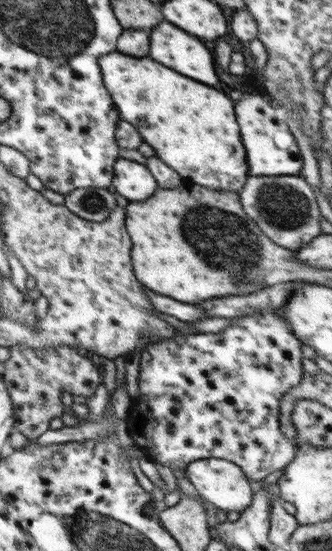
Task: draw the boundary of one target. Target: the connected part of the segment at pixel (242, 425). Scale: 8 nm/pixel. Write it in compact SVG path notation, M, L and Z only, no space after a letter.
M263 310L263 312L251 312L249 314L229 319L230 325L221 333L198 334L190 333L177 339L165 339L161 342L149 344L140 356L137 378L137 390L139 390L139 400L143 398L149 410L149 422L143 426L143 432L137 434L139 438L134 438L135 446L145 450L147 457L158 464L169 467L171 470L184 471L187 465L195 460L206 458L222 458L229 462L234 462L243 469L249 480L263 480L271 472L283 470L286 468L296 455L297 442L294 439L286 437L283 431L280 431L279 406L284 394L290 392L294 386L300 384L304 377L304 366L302 365L303 353L301 353L301 342L295 338L293 330L289 328L289 323L282 319L277 313L278 310Z

